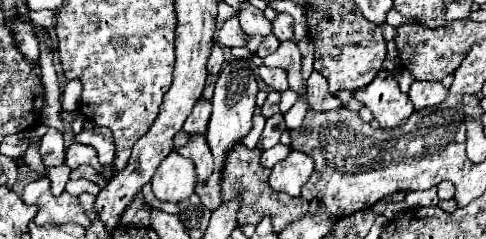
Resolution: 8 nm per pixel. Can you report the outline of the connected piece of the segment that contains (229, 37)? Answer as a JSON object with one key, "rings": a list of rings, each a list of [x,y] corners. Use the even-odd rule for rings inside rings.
{"rings":[[[231,17],[225,21],[225,25],[217,31],[217,43],[227,45],[227,47],[245,47],[247,45],[247,35],[241,31],[237,17]]]}

